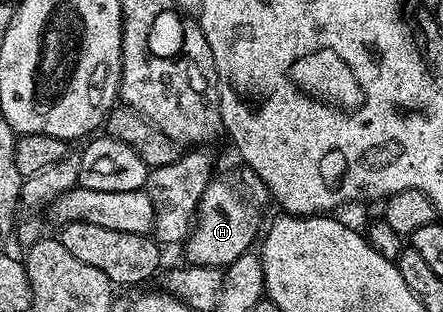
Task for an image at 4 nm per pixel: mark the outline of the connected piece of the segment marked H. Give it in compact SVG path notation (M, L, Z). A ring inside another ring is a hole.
M214 180L203 192L203 200L197 209L197 221L188 238L183 243L183 249L190 263L194 266L230 266L239 256L250 253L253 241L257 238L257 229L261 226L261 206L251 199L245 198L245 194L237 186L229 182Z

